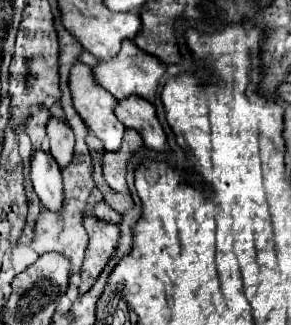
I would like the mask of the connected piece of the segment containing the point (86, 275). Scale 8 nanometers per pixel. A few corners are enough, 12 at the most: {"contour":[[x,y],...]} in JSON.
{"contour":[[85,213],[89,235],[81,269],[81,295],[115,253],[117,225]]}

